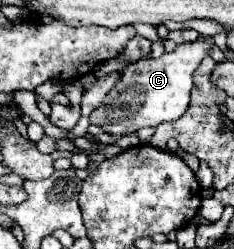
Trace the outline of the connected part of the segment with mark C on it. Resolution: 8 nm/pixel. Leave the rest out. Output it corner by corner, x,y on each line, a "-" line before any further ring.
198,40
180,44
174,52
162,54
160,58
144,58
136,64
128,64
128,68
124,68
124,76
120,76
120,84
108,92
108,100
104,100
100,108
92,110
90,124
100,126
112,136
124,136
146,126
158,126
160,122
180,118
190,102
192,74
206,56
208,48
210,40

